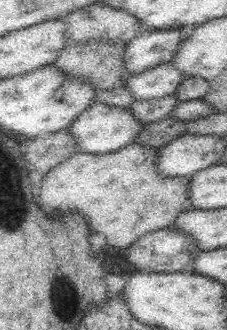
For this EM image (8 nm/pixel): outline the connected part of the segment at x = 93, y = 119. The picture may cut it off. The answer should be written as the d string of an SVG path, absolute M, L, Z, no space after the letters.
M93 102L80 115L77 115L65 129L73 137L77 152L99 155L115 152L119 148L131 145L131 139L142 129L143 125L143 122L133 118L128 108L117 108Z

